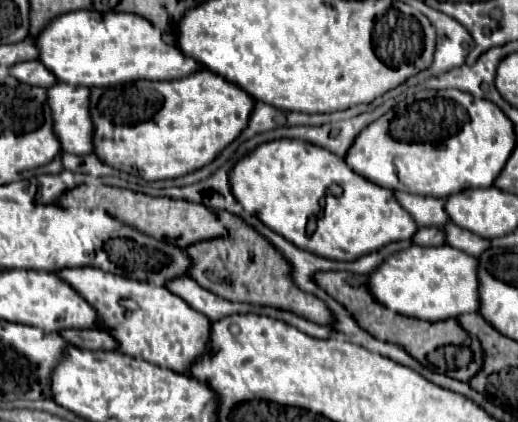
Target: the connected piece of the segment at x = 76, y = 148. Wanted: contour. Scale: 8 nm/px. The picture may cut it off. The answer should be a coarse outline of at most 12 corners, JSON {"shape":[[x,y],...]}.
{"shape":[[47,89],[61,151],[91,153],[89,89]]}

